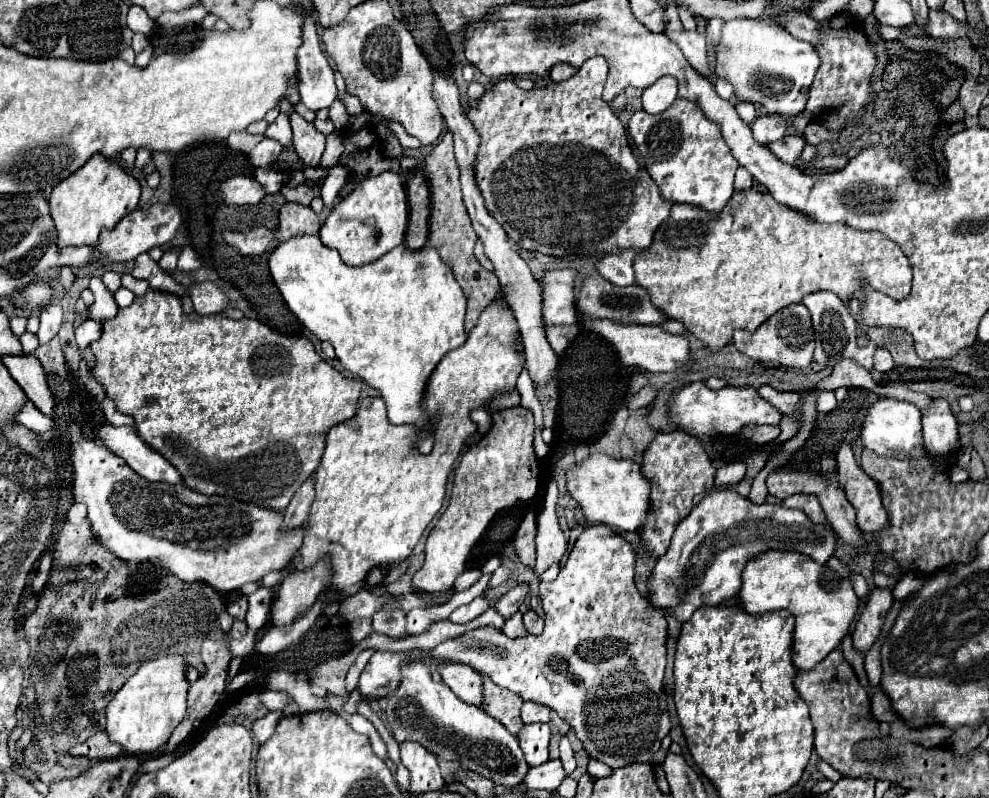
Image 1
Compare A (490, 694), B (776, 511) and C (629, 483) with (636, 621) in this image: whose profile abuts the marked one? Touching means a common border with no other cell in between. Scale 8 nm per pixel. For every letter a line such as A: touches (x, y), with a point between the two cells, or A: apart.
A: touches (502, 686)
B: touches (655, 606)
C: touches (602, 523)

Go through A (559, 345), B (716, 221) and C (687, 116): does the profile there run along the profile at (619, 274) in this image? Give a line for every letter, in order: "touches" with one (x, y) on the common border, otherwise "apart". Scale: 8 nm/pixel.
A: apart
B: touches (633, 267)
C: apart

